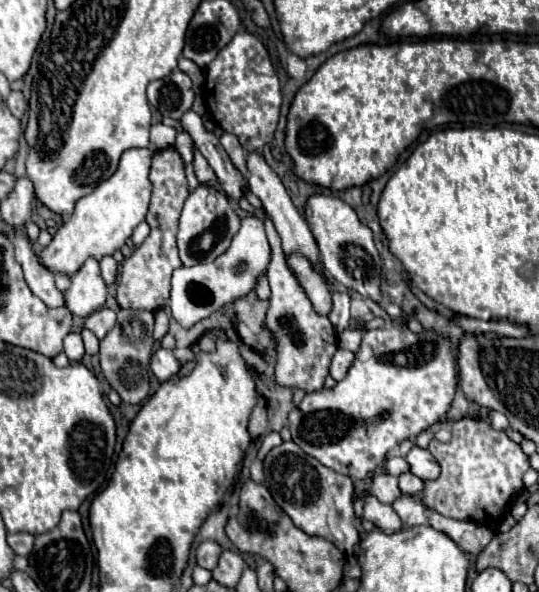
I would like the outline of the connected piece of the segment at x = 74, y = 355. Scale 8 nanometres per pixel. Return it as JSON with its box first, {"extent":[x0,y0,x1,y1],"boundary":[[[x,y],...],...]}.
{"extent":[65,333,85,363],"boundary":[[[69,333],[69,335],[67,335],[67,339],[65,339],[65,355],[69,357],[71,363],[81,361],[81,357],[85,355],[83,339],[81,339],[79,333]]]}

